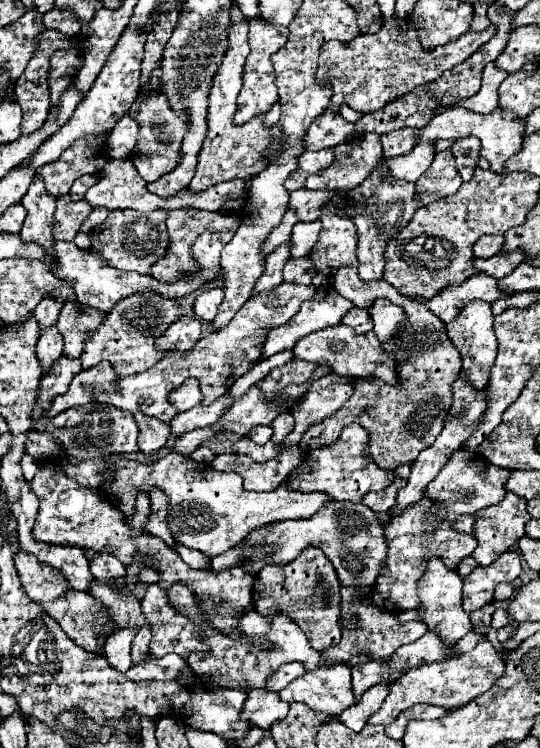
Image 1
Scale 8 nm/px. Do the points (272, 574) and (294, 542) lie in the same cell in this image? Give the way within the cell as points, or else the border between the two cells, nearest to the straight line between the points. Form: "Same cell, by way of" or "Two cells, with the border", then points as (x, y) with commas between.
Two cells, with the border (256, 574), (265, 565), (287, 564), (289, 561), (295, 560), (306, 546), (316, 545), (321, 549)

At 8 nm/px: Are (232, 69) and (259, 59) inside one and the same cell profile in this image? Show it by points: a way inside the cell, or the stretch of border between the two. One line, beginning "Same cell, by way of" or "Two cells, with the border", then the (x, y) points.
Two cells, with the border (249, 20), (249, 45), (251, 52), (244, 64), (243, 86), (237, 99), (238, 111), (234, 116), (234, 124), (245, 124), (254, 116), (265, 113)

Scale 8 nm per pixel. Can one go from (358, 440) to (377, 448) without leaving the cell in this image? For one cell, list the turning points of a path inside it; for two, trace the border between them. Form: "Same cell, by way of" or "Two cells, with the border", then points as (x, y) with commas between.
Two cells, with the border (346, 425), (357, 422), (368, 431), (369, 444), (366, 452), (368, 456), (374, 459), (378, 468), (381, 468)

